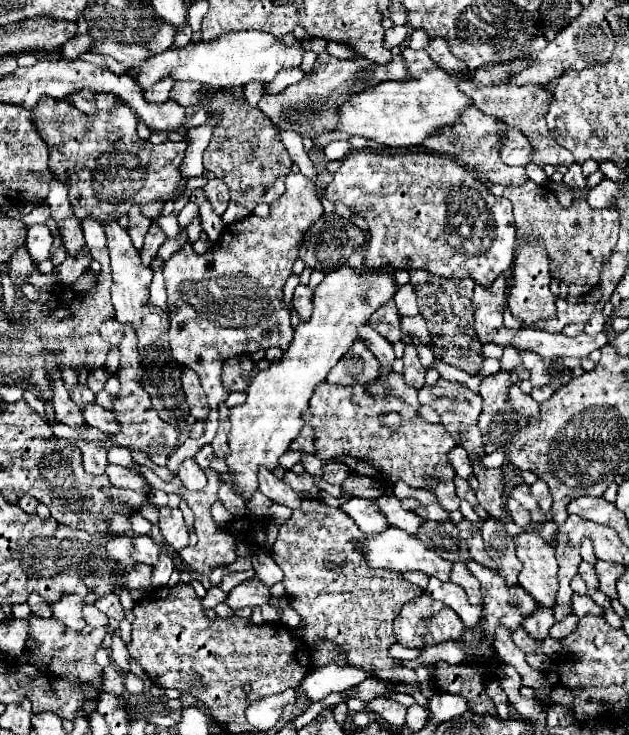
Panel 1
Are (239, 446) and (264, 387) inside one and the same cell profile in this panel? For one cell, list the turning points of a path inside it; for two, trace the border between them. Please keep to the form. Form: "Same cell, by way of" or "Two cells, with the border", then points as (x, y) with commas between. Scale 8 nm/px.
Same cell, by way of (239, 445), (263, 421)

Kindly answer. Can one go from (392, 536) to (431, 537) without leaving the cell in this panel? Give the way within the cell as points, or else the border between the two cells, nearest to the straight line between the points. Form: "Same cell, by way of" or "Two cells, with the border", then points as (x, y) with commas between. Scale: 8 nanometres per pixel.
Two cells, with the border (416, 536), (426, 547), (440, 555), (442, 559), (453, 562)

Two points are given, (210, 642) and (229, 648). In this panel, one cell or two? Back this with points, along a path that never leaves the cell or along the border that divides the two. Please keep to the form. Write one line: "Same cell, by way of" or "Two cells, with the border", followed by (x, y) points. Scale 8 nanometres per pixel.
Same cell, by way of (219, 650)

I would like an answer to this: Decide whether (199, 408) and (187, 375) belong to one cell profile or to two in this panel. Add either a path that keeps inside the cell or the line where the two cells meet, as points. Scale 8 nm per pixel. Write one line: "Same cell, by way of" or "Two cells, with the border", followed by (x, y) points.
Same cell, by way of (192, 391)

